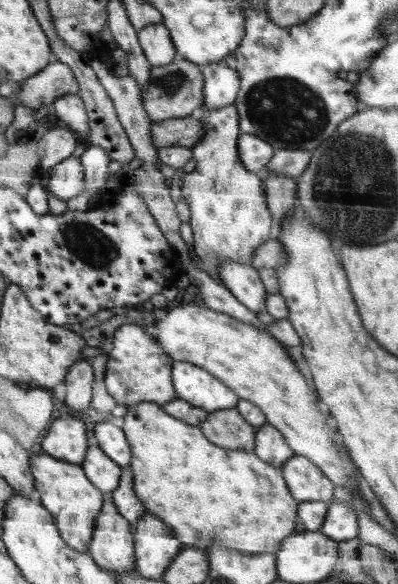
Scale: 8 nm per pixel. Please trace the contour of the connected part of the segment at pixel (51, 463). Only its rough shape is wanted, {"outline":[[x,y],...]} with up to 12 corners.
{"outline":[[31,454],[35,497],[87,553],[105,494],[81,465]]}

